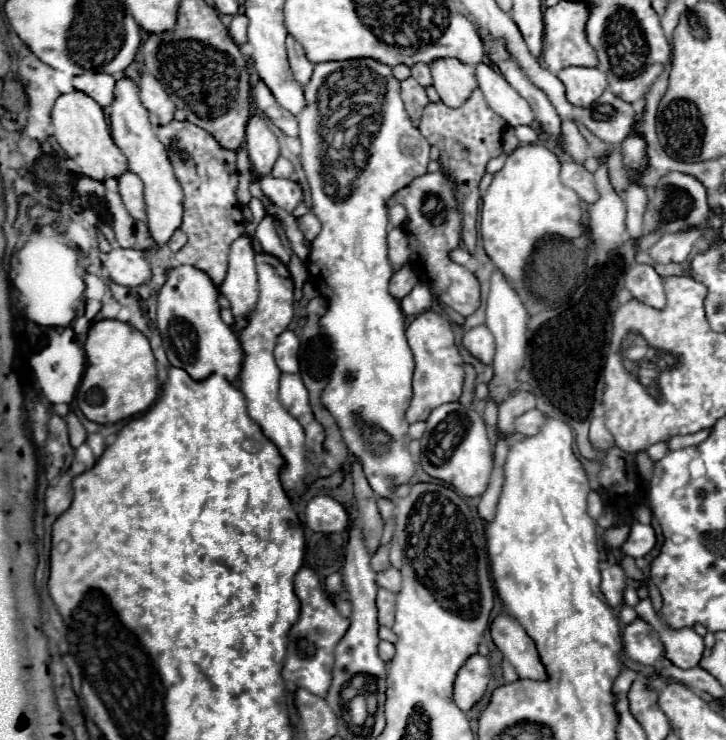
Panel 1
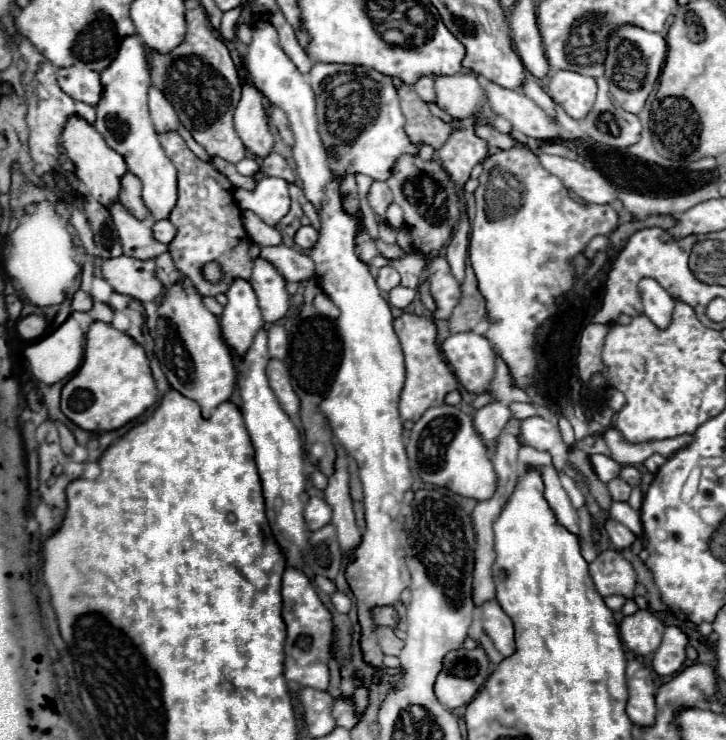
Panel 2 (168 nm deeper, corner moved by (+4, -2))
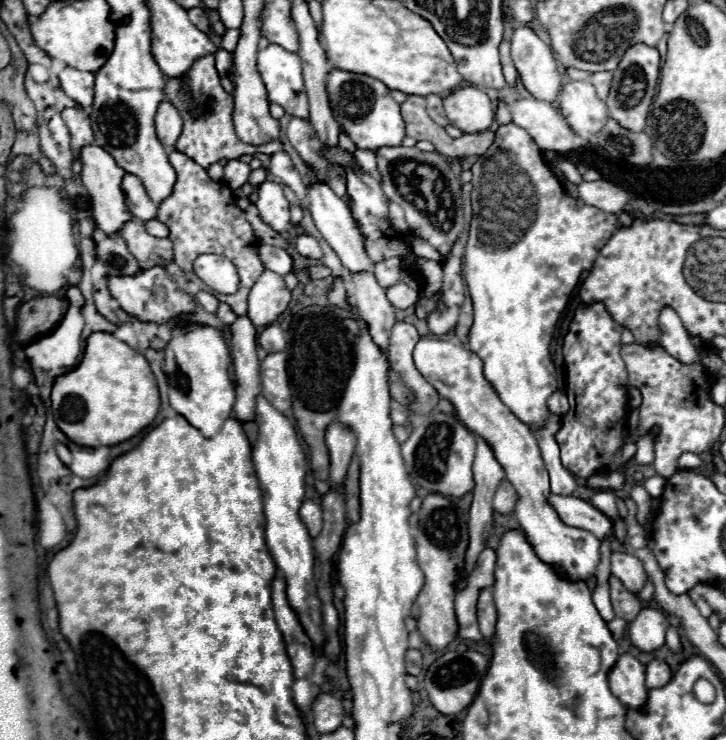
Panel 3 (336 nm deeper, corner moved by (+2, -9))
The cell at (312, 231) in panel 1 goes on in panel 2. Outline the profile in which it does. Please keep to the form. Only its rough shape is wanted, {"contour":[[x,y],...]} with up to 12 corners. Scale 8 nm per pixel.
{"contour":[[312,225],[300,227],[294,243],[300,249],[312,249],[318,231]]}

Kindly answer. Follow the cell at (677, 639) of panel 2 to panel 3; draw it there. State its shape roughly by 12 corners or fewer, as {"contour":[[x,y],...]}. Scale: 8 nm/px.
{"contour":[[666,662],[646,664],[646,688],[660,688],[672,678]]}

